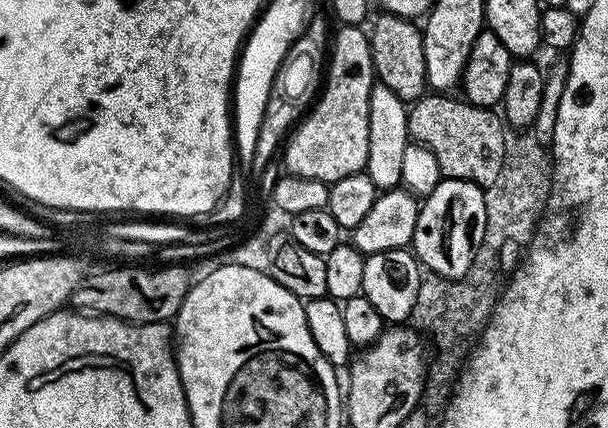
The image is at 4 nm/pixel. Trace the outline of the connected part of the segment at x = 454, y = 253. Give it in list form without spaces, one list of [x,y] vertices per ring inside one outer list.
[[[441,179],[438,187],[430,196],[423,198],[418,215],[418,223],[414,227],[411,248],[414,250],[416,260],[425,270],[428,269],[440,279],[462,279],[464,269],[468,268],[469,258],[472,258],[473,248],[480,241],[481,230],[484,228],[484,204],[481,201],[482,191],[472,188],[465,181]]]

